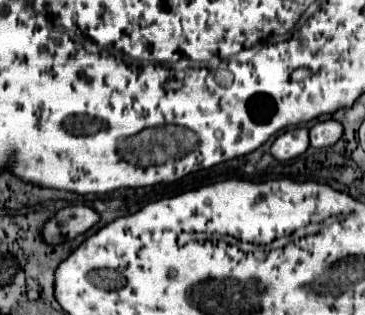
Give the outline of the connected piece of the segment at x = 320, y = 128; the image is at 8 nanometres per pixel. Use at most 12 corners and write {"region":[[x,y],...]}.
{"region":[[336,120],[316,122],[310,130],[310,146],[328,148],[342,138]]}

